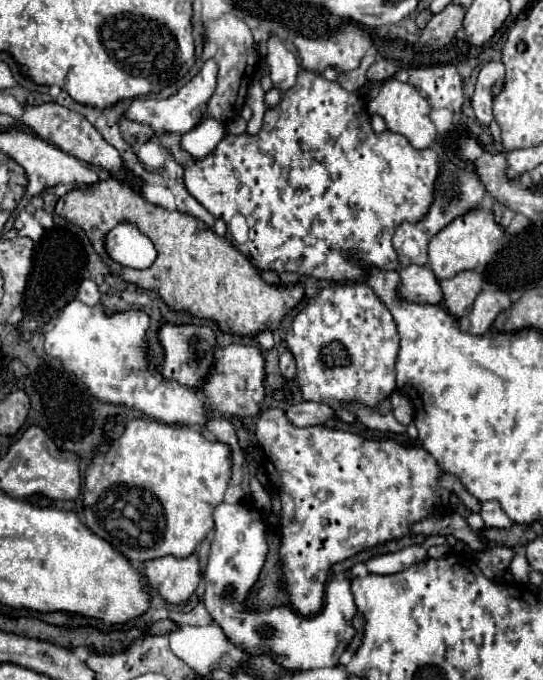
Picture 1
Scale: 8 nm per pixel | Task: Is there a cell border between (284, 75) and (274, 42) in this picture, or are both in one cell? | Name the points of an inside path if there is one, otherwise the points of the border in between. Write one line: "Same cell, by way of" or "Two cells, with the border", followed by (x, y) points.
Same cell, by way of (279, 72)

